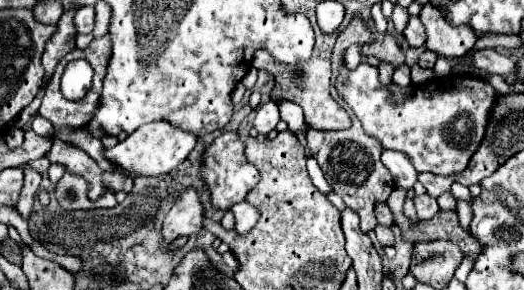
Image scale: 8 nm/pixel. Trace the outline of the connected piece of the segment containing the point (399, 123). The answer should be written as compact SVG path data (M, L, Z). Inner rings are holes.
M361 63L355 71L345 67L335 85L363 123L365 133L375 137L383 149L407 153L419 173L429 171L435 175L455 175L467 167L483 139L487 117L497 95L483 79L451 75L411 85L409 95L403 101L393 101L389 85L379 81L379 69L369 63ZM459 115L463 115L463 127L457 125Z

